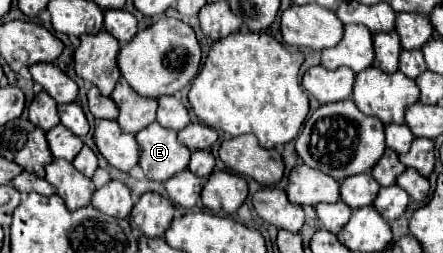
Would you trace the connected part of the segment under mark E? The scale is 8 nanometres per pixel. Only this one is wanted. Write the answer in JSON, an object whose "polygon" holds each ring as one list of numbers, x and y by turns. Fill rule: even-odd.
{"polygon":[[159,122,137,132,139,166,149,180,169,180,189,166,191,150,177,140,177,132,163,128]]}

